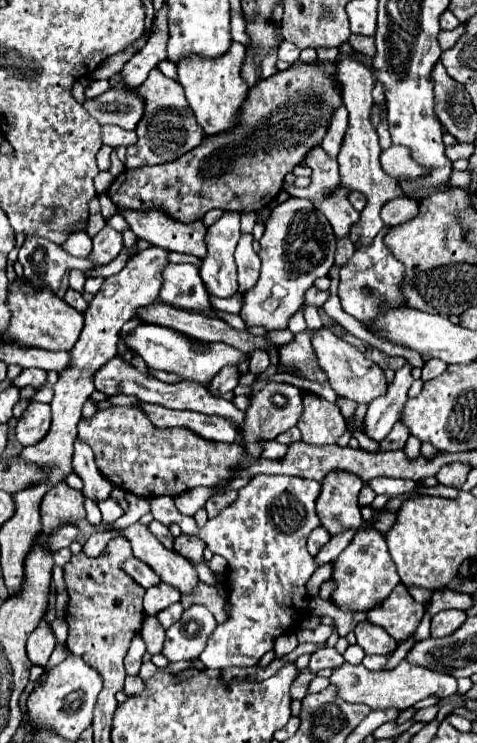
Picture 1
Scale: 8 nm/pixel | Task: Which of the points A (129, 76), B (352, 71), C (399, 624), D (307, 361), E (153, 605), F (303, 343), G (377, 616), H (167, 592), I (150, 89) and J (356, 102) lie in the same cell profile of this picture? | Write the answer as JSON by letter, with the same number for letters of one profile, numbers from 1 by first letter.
{"A":1,"B":2,"C":3,"D":4,"E":5,"F":4,"G":3,"H":5,"I":6,"J":2}

